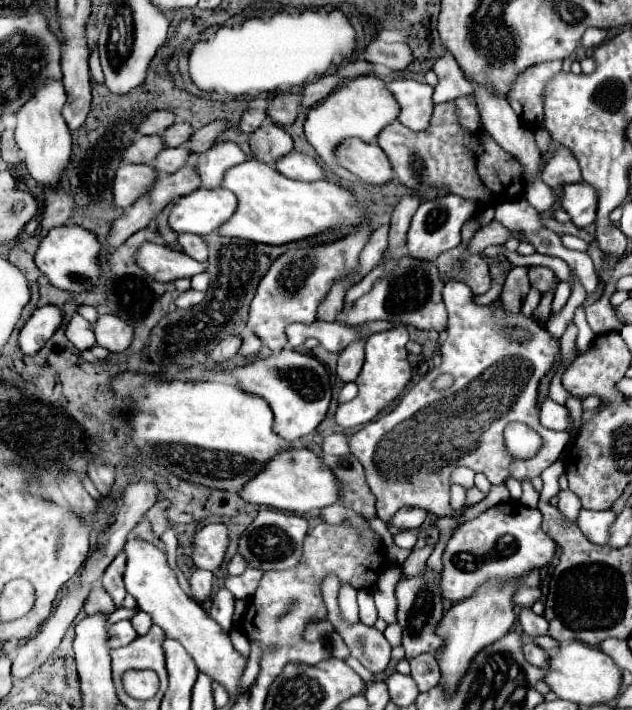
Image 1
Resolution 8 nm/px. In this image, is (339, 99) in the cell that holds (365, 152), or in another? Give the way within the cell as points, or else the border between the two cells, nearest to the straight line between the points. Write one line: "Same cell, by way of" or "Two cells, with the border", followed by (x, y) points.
Two cells, with the border (358, 182), (358, 177), (347, 171), (338, 162), (336, 150), (346, 140), (352, 138), (361, 139), (365, 143), (376, 142)

